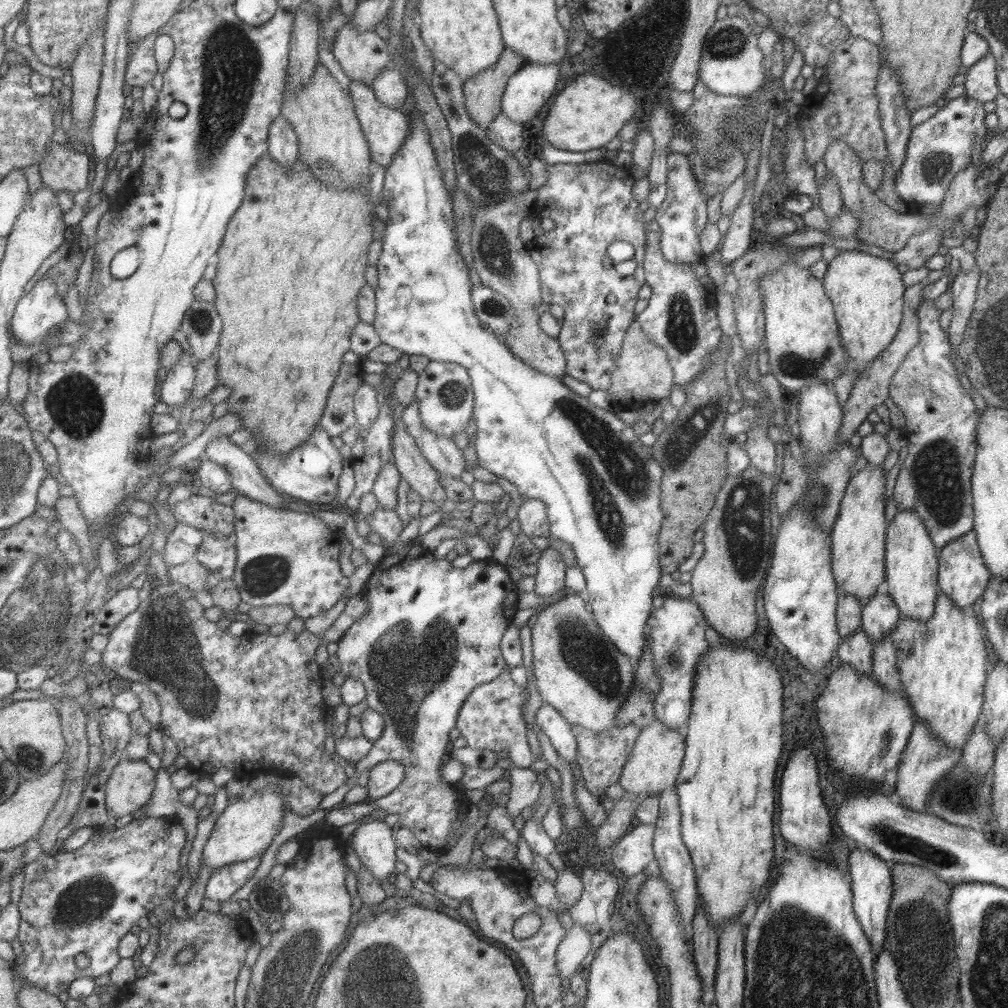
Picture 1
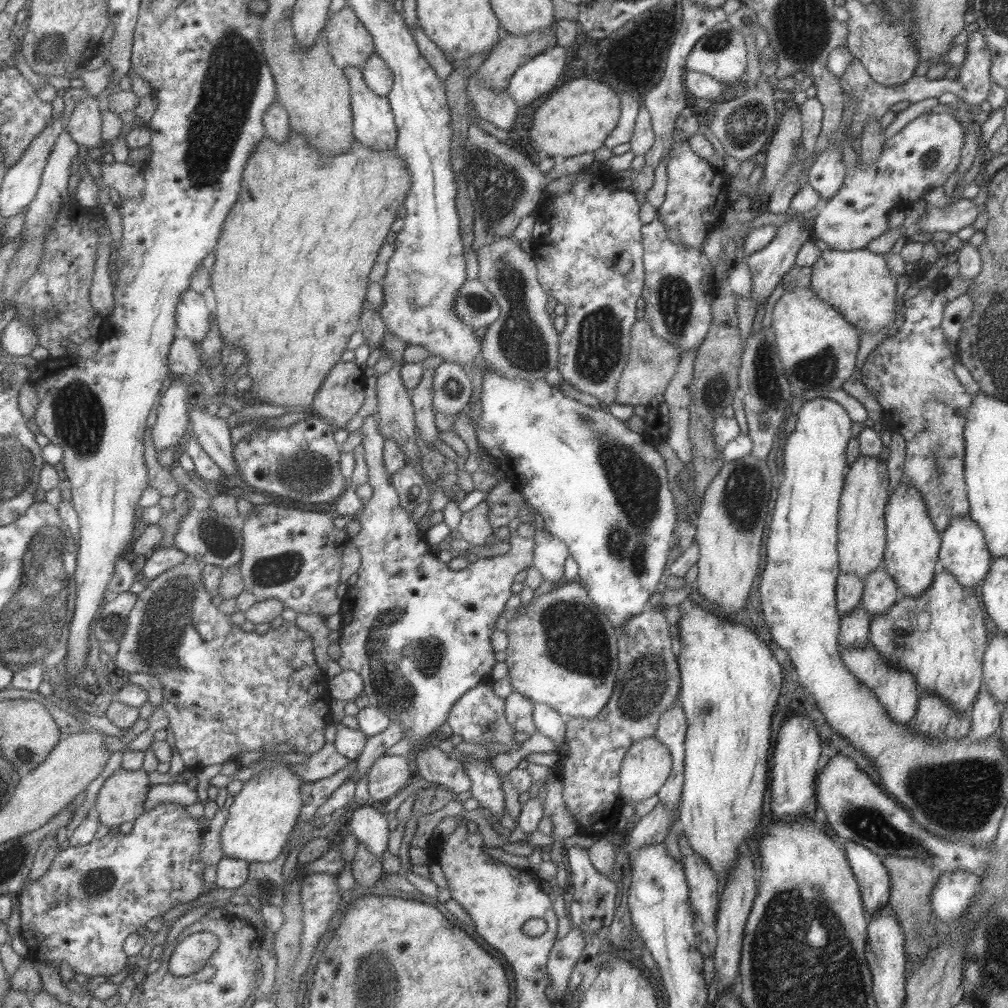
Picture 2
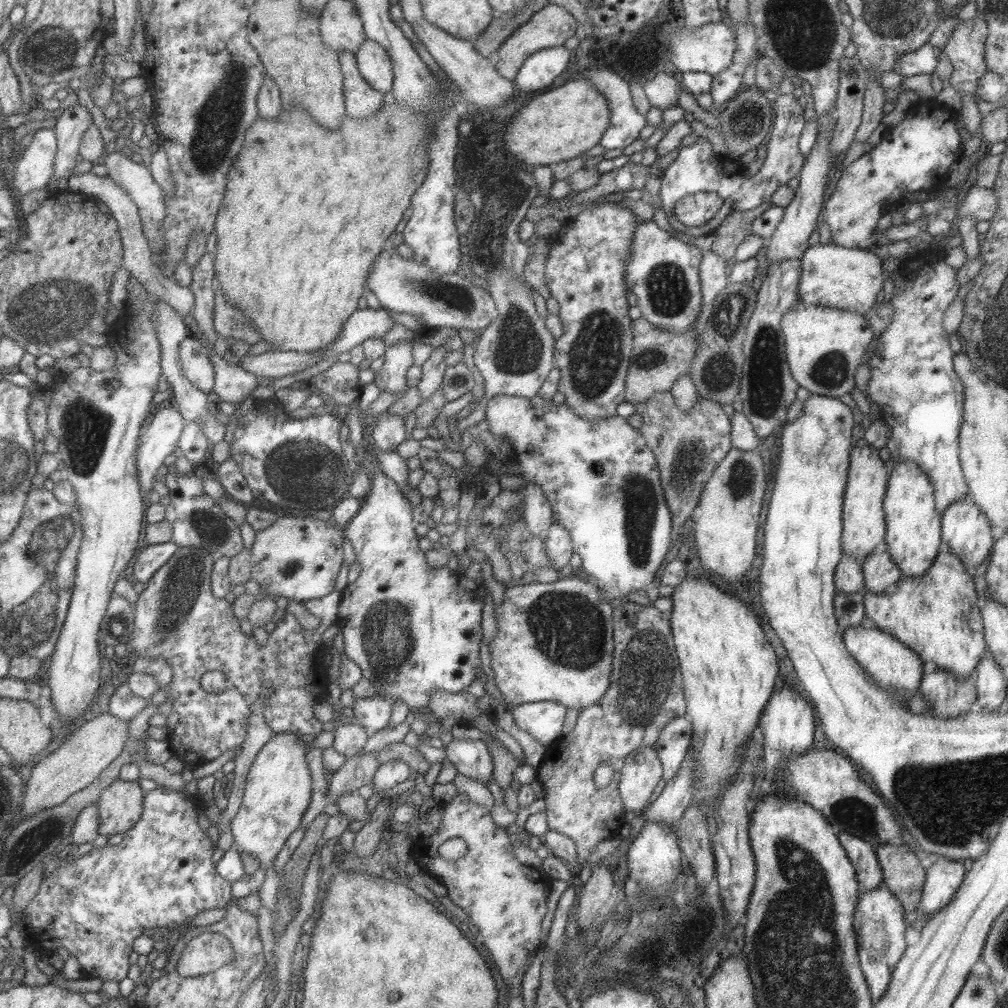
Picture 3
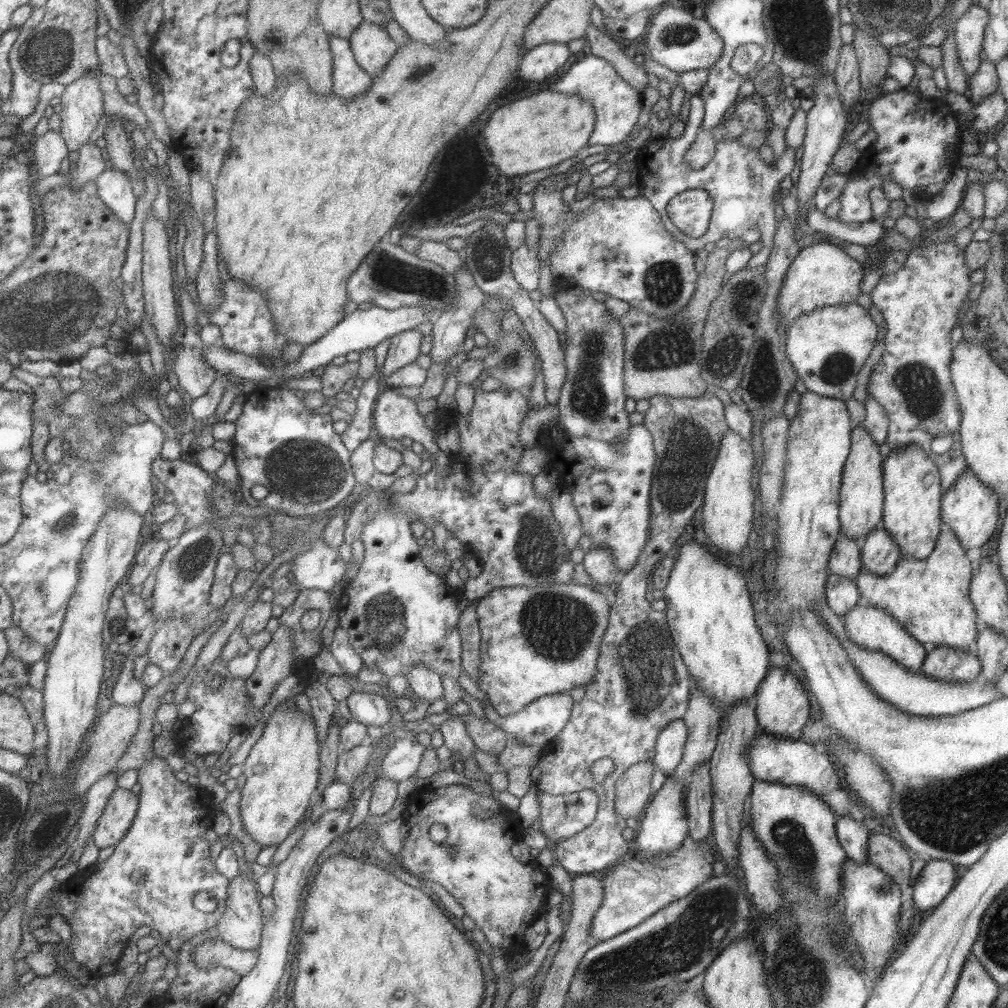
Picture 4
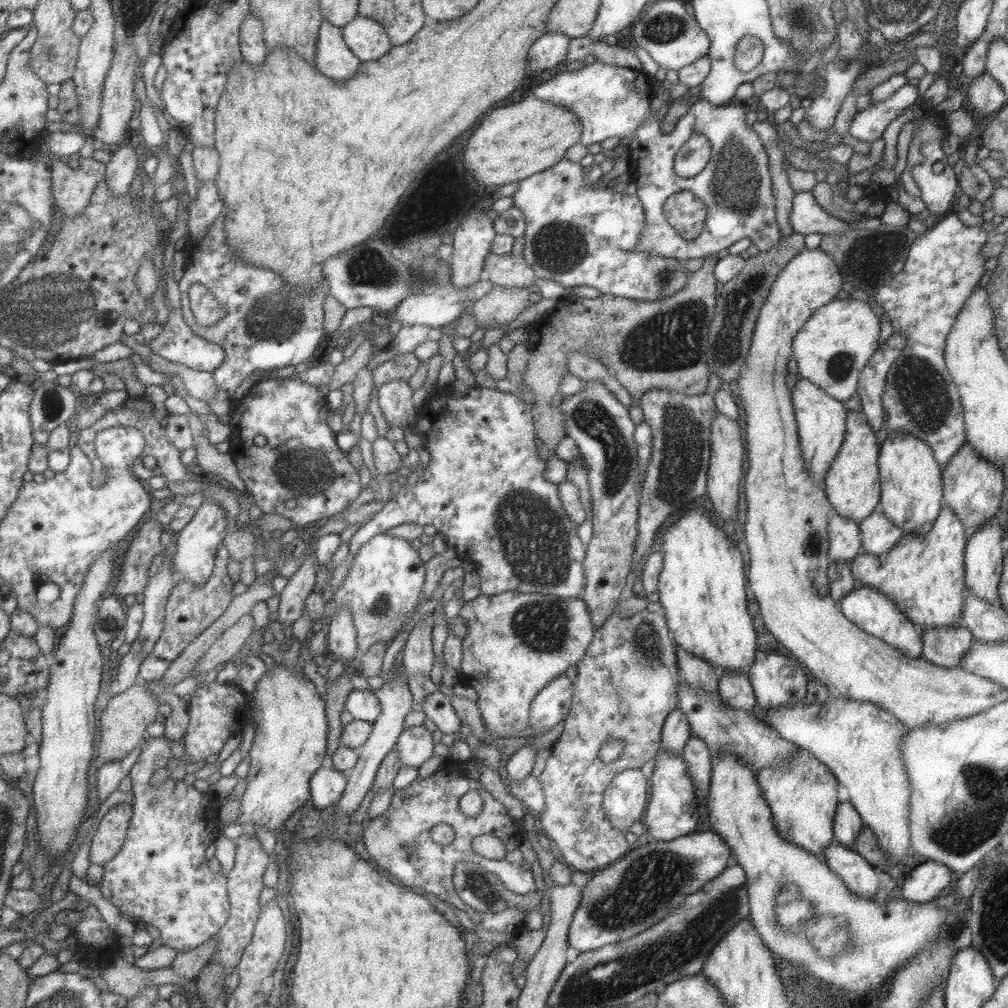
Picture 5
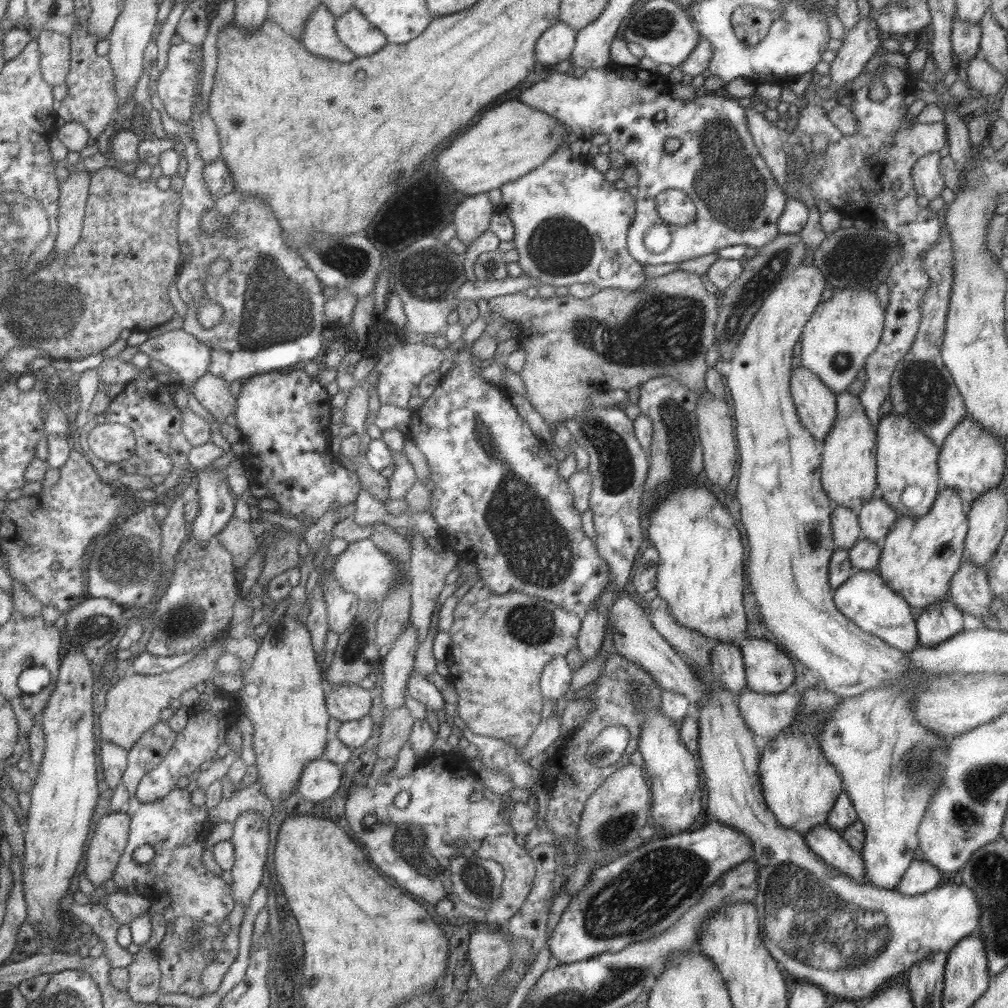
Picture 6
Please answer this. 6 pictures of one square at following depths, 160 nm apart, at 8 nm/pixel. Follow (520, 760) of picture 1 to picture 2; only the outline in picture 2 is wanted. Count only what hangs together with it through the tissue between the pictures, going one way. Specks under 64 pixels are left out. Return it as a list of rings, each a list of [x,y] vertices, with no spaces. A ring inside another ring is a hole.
[[[481,682],[463,693],[448,710],[445,722],[449,724],[453,735],[462,736],[463,741],[480,744],[483,740],[502,744],[515,744],[513,730],[505,720],[504,700],[491,691],[491,682]]]

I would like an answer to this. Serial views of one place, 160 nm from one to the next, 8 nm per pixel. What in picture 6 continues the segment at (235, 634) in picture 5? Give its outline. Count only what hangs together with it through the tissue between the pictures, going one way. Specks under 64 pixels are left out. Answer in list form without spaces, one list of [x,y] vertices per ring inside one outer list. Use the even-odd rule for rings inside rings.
[[[224,638],[218,639],[209,646],[206,655],[196,655],[185,664],[170,670],[160,672],[158,675],[137,674],[129,671],[126,676],[119,679],[107,692],[103,712],[99,715],[99,734],[101,740],[111,741],[128,751],[135,745],[143,732],[150,729],[159,721],[159,713],[164,708],[176,704],[179,696],[193,688],[200,681],[210,680],[214,677],[214,666],[217,658],[223,651]]]

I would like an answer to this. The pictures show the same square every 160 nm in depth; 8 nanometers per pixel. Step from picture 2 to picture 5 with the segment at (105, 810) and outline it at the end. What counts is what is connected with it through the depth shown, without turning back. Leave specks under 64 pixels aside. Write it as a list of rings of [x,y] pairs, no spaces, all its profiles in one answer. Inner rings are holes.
[[[123,802],[107,812],[94,830],[89,850],[90,864],[104,866],[119,853],[126,841],[126,830],[130,827],[132,804]]]

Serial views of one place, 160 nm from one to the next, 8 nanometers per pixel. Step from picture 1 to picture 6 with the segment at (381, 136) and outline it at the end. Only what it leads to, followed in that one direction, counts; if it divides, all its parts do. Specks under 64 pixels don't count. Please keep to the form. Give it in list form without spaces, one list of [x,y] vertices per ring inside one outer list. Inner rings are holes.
[[[319,3],[302,26],[299,41],[312,55],[346,63],[355,54],[337,38],[334,19],[327,7]]]

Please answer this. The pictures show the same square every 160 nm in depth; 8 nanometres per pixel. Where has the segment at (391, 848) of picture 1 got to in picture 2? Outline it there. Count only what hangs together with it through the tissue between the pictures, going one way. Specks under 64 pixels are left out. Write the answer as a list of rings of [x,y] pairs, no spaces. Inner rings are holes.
[[[366,803],[352,812],[349,818],[349,832],[357,843],[363,844],[373,856],[380,859],[387,856],[389,838],[388,818]]]

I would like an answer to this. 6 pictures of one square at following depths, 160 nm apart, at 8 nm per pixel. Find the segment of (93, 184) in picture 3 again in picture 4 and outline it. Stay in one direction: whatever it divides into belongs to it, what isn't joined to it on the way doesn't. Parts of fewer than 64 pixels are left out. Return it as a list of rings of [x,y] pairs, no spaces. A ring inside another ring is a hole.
[[[111,167],[94,180],[97,197],[124,222],[129,229],[133,218],[133,207],[136,201],[130,176],[118,168]]]

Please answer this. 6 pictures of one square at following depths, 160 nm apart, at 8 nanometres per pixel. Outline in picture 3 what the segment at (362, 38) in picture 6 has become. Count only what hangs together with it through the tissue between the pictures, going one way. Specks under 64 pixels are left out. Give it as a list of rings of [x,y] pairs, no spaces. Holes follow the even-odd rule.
[[[367,38],[357,47],[354,59],[359,74],[375,90],[383,94],[392,90],[392,62],[382,46]]]

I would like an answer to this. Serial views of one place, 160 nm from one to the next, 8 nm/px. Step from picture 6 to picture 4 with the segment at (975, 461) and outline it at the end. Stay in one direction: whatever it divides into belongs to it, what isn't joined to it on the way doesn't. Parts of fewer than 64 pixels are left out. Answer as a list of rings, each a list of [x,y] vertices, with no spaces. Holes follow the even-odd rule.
[[[966,466],[963,472],[955,478],[954,483],[942,492],[940,519],[943,527],[947,526],[952,530],[965,550],[977,548],[989,540],[989,536],[995,530],[997,516],[999,516],[997,505],[998,498],[992,493],[992,488],[977,480],[975,473]]]

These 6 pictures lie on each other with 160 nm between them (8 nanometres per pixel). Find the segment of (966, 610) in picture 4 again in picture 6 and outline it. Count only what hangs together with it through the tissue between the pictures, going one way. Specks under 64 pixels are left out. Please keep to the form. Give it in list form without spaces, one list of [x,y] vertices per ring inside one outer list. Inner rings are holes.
[[[943,486],[925,514],[915,518],[898,516],[881,544],[863,537],[848,548],[848,559],[856,570],[877,569],[880,578],[918,612],[948,594],[951,576],[964,558],[967,505],[955,491]]]

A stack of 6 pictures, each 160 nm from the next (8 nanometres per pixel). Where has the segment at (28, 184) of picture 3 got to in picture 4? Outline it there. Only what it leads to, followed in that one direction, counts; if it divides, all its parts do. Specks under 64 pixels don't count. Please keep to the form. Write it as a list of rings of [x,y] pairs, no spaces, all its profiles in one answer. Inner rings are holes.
[[[47,131],[28,145],[31,164],[35,165],[40,178],[57,174],[63,160],[69,156],[69,145],[60,131]]]

